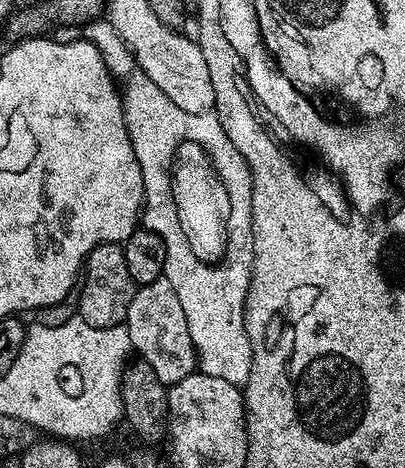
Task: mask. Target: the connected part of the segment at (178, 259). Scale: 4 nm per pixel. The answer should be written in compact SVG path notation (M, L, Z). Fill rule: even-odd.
M89 22L83 28L84 39L97 47L103 54L103 62L114 80L119 82L121 101L127 122L127 134L143 174L145 203L139 217L140 223L149 228L163 242L165 247L164 279L171 282L171 290L183 305L187 318L187 334L191 334L193 349L197 351L197 367L211 378L223 378L244 386L251 374L251 342L245 329L245 295L251 282L253 269L253 227L251 226L251 190L253 179L247 166L247 158L235 150L227 130L213 112L187 114L179 110L147 74L137 67L129 47L115 34L108 22ZM184 140L195 142L207 150L217 171L217 177L231 198L231 218L227 222L225 254L216 264L202 264L195 258L194 248L187 246L183 230L179 226L179 209L175 203L174 154Z

